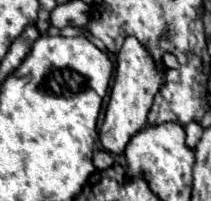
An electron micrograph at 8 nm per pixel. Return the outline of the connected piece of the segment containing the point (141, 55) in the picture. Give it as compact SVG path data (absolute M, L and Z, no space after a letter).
M128 36L118 52L114 86L110 90L108 108L100 128L100 142L108 152L122 154L130 138L146 126L146 116L152 106L152 98L162 84L164 84L164 78L160 78L160 70L156 70L156 64L152 62L152 58L148 58L148 52L140 46L136 38Z

